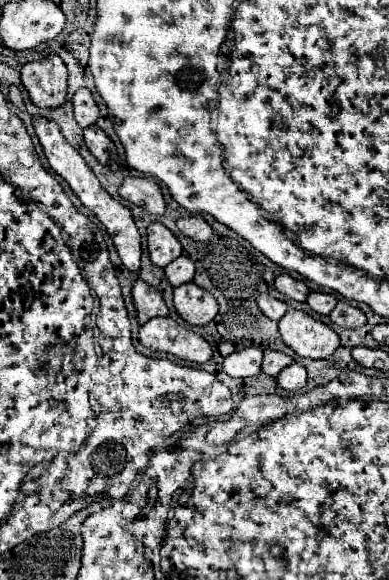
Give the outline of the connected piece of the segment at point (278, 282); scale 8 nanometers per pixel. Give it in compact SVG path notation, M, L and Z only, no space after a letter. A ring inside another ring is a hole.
M280 274L276 280L274 280L274 286L276 286L276 290L280 292L280 294L284 294L284 296L288 296L288 298L292 298L292 300L300 300L300 302L304 302L306 300L306 296L308 296L308 286L302 282L302 280L294 280L292 276L288 276L288 274Z

